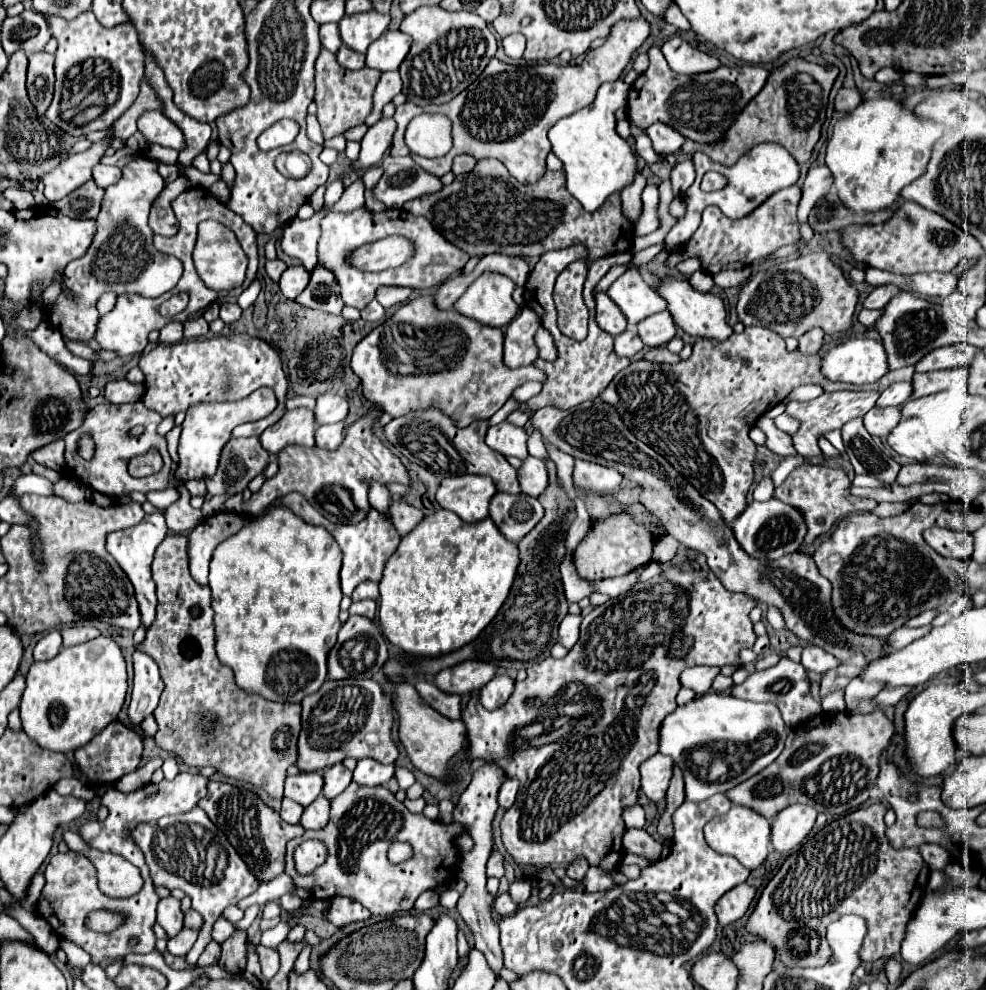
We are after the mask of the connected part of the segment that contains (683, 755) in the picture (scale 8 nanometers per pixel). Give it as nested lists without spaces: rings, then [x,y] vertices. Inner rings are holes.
[[[709,692],[703,694],[701,698],[695,698],[693,702],[679,706],[673,714],[669,714],[659,730],[659,752],[669,754],[673,762],[683,770],[685,774],[685,800],[705,800],[717,792],[727,792],[729,788],[741,784],[753,774],[739,774],[737,778],[729,778],[725,782],[705,782],[699,778],[699,774],[693,770],[693,750],[711,742],[733,742],[733,730],[729,728],[743,728],[743,744],[753,744],[759,736],[765,732],[765,756],[761,758],[763,764],[761,768],[769,766],[783,750],[785,738],[787,738],[787,728],[781,718],[781,712],[773,704],[759,704],[759,702],[749,702],[749,700],[739,700],[729,696],[727,692],[717,694]]]

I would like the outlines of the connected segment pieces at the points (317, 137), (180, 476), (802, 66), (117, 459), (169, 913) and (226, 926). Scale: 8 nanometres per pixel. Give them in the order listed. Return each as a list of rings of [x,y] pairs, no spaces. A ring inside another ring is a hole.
[[[307,116],[307,138],[315,144],[323,144],[323,134],[319,130],[319,122],[315,116]]]
[[[259,388],[243,400],[237,402],[201,402],[187,410],[181,440],[179,440],[179,466],[177,466],[177,480],[187,482],[191,478],[209,478],[217,470],[217,462],[221,458],[221,450],[225,442],[229,442],[231,432],[235,426],[245,422],[255,422],[269,416],[277,406],[277,398],[273,390]]]
[[[795,58],[789,60],[785,66],[771,72],[767,84],[763,86],[761,94],[741,110],[737,116],[737,122],[729,126],[729,134],[725,134],[725,142],[713,142],[713,146],[701,146],[699,142],[683,142],[683,152],[691,156],[695,150],[705,152],[715,162],[721,162],[725,166],[735,164],[749,148],[761,144],[761,142],[777,142],[781,144],[799,164],[807,162],[811,158],[811,152],[819,140],[821,126],[825,122],[825,108],[827,98],[831,92],[835,80],[815,80],[809,76],[809,62]]]
[[[135,402],[135,404],[103,404],[103,406],[95,406],[93,410],[87,412],[85,416],[85,422],[81,428],[77,428],[77,432],[81,434],[89,434],[95,444],[97,444],[97,452],[95,452],[95,458],[91,462],[85,462],[83,458],[77,458],[69,452],[67,448],[67,470],[69,470],[69,476],[73,476],[73,470],[77,470],[83,476],[89,476],[89,486],[101,494],[107,494],[107,496],[123,496],[131,490],[139,490],[139,492],[151,492],[151,490],[165,490],[169,486],[169,472],[171,472],[171,458],[169,458],[169,452],[167,452],[167,442],[165,438],[159,438],[157,434],[157,426],[163,418],[145,408],[141,402]],[[133,426],[145,426],[145,432],[139,436],[139,438],[131,438],[129,436],[129,430]],[[149,448],[157,448],[163,456],[163,468],[161,468],[161,478],[131,478],[131,474],[127,472],[127,464],[129,460],[135,456],[135,454],[145,454]]]
[[[167,896],[159,901],[157,907],[157,923],[167,932],[167,938],[173,938],[183,928],[183,912],[181,912],[181,900]]]
[[[219,918],[219,920],[213,924],[213,940],[215,940],[215,942],[225,942],[225,940],[233,934],[233,930],[235,930],[235,926],[233,926],[229,920]]]

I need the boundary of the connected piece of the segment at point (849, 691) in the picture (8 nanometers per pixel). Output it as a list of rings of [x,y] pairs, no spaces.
[[[855,676],[845,688],[845,702],[849,704],[855,698],[871,698],[871,696],[879,694],[881,690],[883,690],[881,682],[873,682],[873,686],[871,686],[871,682],[865,682],[861,676]]]

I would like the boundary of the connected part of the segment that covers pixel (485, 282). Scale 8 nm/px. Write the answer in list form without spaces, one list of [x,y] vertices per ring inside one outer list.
[[[485,272],[475,280],[475,284],[469,286],[469,290],[455,302],[453,308],[481,324],[493,328],[507,326],[519,312],[519,306],[511,298],[513,288],[515,284],[509,278]]]

